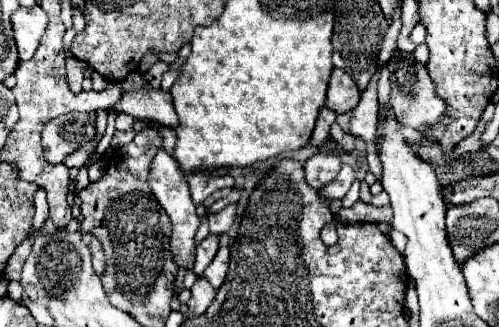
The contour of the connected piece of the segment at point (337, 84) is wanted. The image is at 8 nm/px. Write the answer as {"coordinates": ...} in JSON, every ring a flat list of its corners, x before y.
{"coordinates":[[334,69,328,83,326,107,332,107,336,113,346,113,358,105,358,87,350,75,342,69]]}

